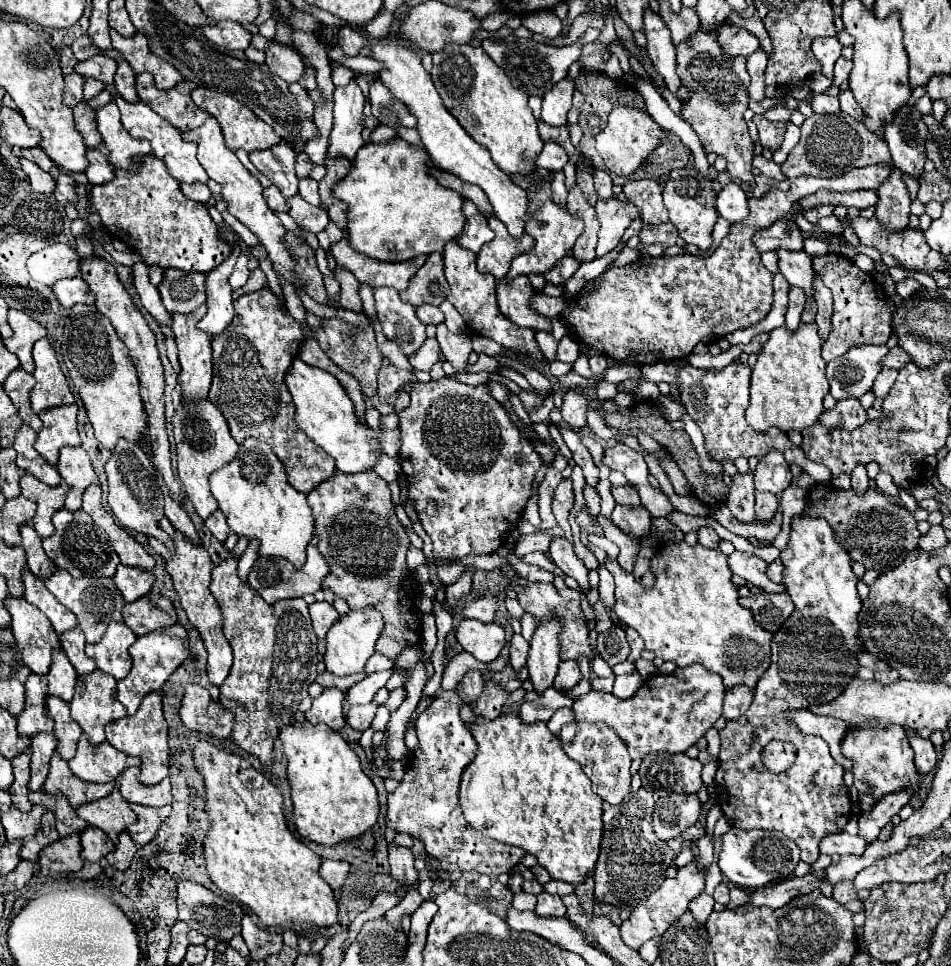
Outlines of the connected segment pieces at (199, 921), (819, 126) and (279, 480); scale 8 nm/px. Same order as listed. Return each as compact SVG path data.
M181 881L177 887L177 909L179 909L179 915L177 915L179 921L183 921L189 929L195 929L215 941L229 943L231 937L241 931L243 909L233 901L225 901L223 897L205 889L203 885L197 885L191 881Z
M845 113L837 114L813 114L801 125L801 139L799 143L789 151L783 167L783 173L787 179L799 177L799 175L813 175L813 177L825 177L833 179L839 177L855 167L875 165L875 163L889 163L891 165L891 153L887 143L865 129L865 125L853 117L847 117Z
M247 439L239 447L239 453L235 455L235 459L229 465L225 465L223 469L215 471L209 477L209 483L211 483L211 493L217 499L219 509L227 517L231 531L239 537L247 537L249 541L253 541L253 539L261 541L259 553L257 553L259 557L283 557L289 563L293 563L297 569L303 567L305 549L309 545L309 539L313 539L313 515L311 515L305 495L287 483L285 467L267 443L261 443L257 439Z

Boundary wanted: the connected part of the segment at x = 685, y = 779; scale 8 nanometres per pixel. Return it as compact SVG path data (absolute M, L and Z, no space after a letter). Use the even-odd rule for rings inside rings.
M655 753L643 759L639 775L643 787L655 797L671 793L691 795L703 785L701 767L699 759L691 759L685 753Z

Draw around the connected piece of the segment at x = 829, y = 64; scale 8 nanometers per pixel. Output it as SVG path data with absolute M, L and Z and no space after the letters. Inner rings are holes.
M821 37L813 39L811 51L822 65L822 73L827 79L833 80L833 65L841 57L841 43L837 37Z

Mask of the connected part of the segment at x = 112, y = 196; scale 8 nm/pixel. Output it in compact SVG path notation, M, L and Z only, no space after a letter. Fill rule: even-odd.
M153 155L139 163L137 173L117 171L113 181L95 185L91 195L105 231L139 251L147 265L207 273L229 257L229 243L217 239L219 229L209 217L207 205L187 199L179 189L179 181L173 179L165 163Z

